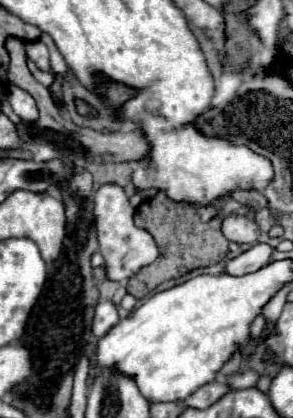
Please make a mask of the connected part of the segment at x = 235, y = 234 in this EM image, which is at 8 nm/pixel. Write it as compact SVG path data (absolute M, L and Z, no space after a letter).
M229 215L223 219L223 235L235 243L249 241L249 215Z

